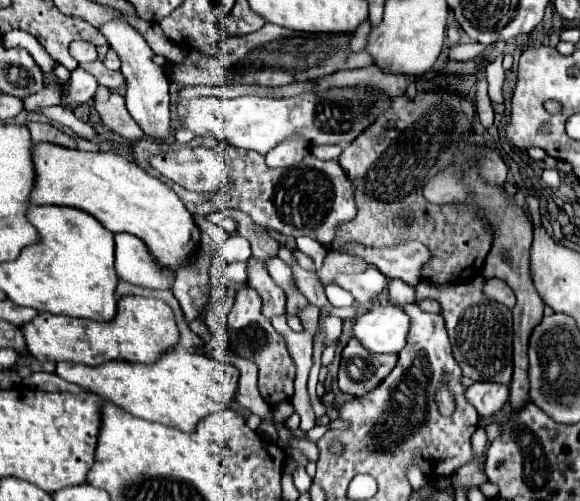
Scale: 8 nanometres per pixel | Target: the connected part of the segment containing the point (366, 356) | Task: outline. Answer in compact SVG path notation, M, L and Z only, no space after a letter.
M351 338L341 354L339 388L349 396L367 394L379 386L379 382L383 382L395 364L395 354L371 354L355 338Z

